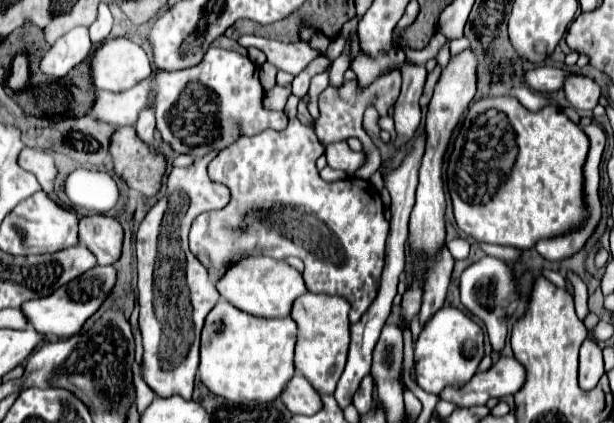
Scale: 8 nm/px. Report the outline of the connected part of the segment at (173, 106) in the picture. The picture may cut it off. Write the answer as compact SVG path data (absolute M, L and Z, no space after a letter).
M209 47L199 65L173 73L153 71L145 81L133 89L127 89L125 93L105 93L95 89L95 101L87 115L101 123L127 127L137 123L137 117L143 109L151 107L155 111L157 131L175 153L203 157L213 147L225 149L229 143L233 143L239 137L237 123L241 123L241 135L257 135L265 129L285 129L285 113L267 111L263 109L261 101L263 87L259 83L257 65L241 53Z

